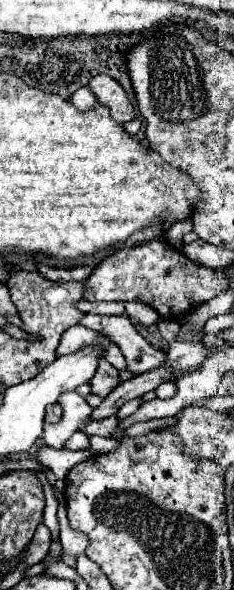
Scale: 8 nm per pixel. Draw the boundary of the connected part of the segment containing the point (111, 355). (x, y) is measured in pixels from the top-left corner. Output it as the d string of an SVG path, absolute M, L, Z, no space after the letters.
M110 343L110 347L106 349L106 361L112 363L118 371L126 371L126 369L128 369L128 367L126 367L126 361L124 361L124 355L120 353L118 345L112 345L112 343Z

